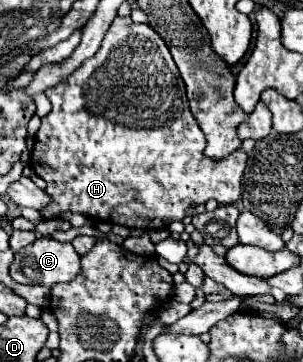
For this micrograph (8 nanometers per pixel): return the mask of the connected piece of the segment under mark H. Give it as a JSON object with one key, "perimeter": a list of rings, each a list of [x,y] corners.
{"perimeter":[[[115,17],[109,31],[105,33],[105,39],[101,43],[101,49],[87,59],[69,79],[65,79],[65,83],[59,83],[57,87],[51,87],[49,91],[45,91],[47,99],[51,101],[51,111],[49,115],[45,115],[41,119],[41,127],[35,135],[35,147],[31,153],[31,167],[35,169],[35,173],[47,181],[47,193],[53,197],[53,207],[45,209],[45,215],[57,215],[61,211],[71,211],[71,213],[81,213],[85,217],[93,217],[99,221],[107,221],[107,223],[119,223],[125,225],[129,229],[163,229],[171,223],[171,221],[181,221],[185,217],[185,209],[189,205],[199,205],[199,203],[207,203],[209,199],[217,199],[221,205],[233,205],[239,197],[241,197],[241,175],[245,171],[247,165],[247,153],[243,149],[233,151],[231,155],[223,157],[223,159],[211,159],[207,157],[205,151],[205,135],[201,131],[201,127],[197,125],[193,113],[189,111],[189,99],[185,93],[185,83],[177,71],[177,65],[167,49],[167,45],[163,43],[163,39],[149,27],[149,25],[135,25],[129,17]]]}

